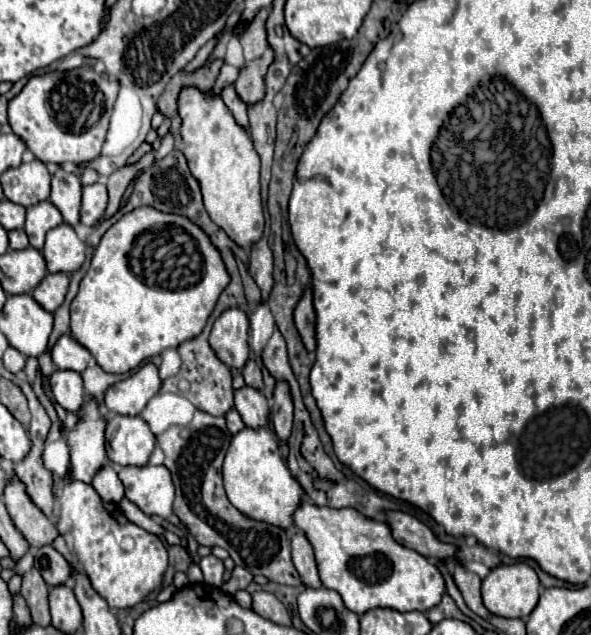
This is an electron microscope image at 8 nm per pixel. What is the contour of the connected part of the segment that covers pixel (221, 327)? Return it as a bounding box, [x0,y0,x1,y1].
[210,308,248,368]

